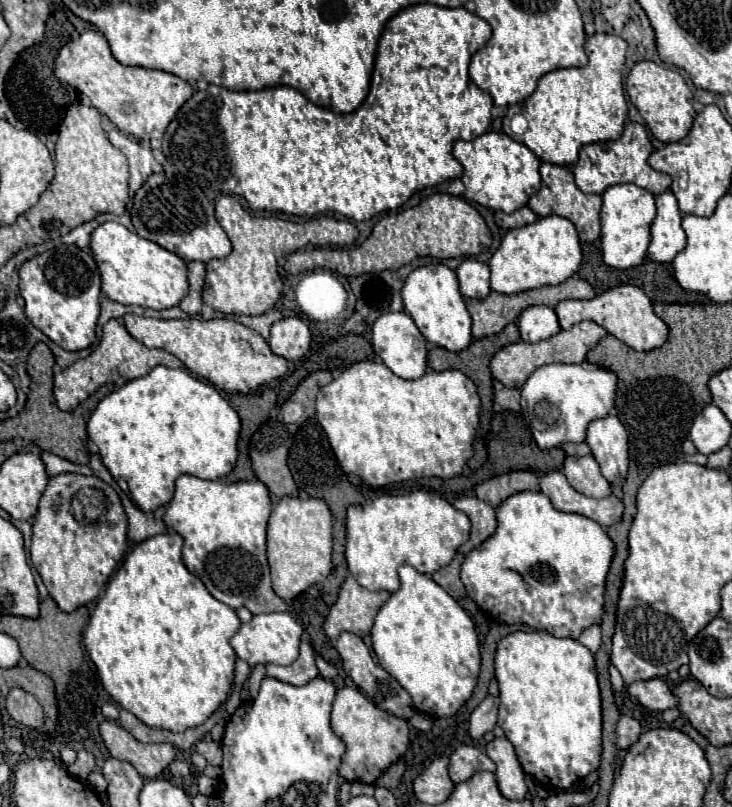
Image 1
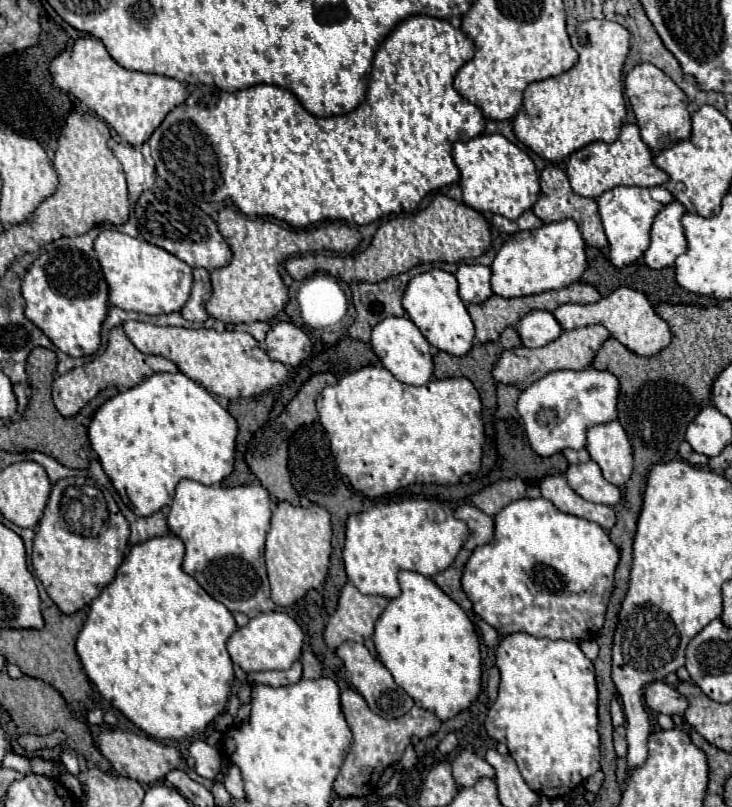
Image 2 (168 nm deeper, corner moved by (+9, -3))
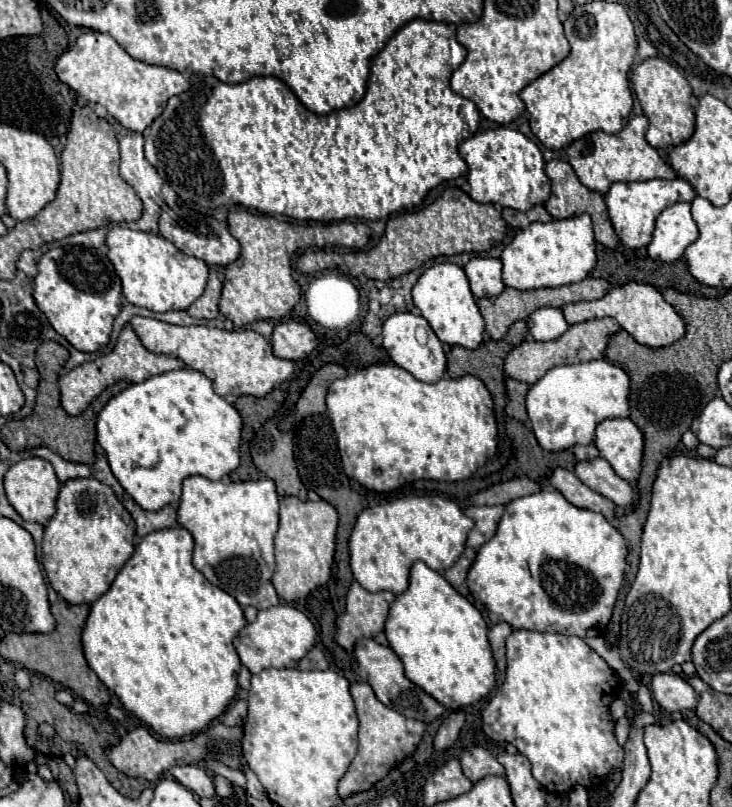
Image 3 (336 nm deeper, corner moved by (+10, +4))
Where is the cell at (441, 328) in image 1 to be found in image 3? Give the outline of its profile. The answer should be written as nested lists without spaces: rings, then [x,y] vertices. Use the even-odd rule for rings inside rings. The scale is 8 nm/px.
[[[451,262],[431,266],[413,286],[413,302],[421,310],[421,316],[431,324],[433,332],[439,336],[441,342],[463,348],[477,348],[483,342],[485,320],[477,308],[467,274],[461,266]]]

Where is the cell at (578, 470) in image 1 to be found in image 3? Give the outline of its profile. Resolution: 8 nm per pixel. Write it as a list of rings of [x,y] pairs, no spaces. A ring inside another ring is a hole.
[[[595,458],[595,460],[585,460],[577,462],[575,474],[583,484],[587,484],[591,490],[607,496],[613,500],[617,506],[631,506],[633,504],[633,488],[629,482],[619,478],[611,464],[605,458]]]

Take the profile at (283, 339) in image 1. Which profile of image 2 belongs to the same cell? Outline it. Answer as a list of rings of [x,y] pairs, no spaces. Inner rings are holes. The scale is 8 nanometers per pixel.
[[[276,323],[266,335],[266,353],[270,359],[284,365],[298,365],[312,351],[306,333],[292,323]]]

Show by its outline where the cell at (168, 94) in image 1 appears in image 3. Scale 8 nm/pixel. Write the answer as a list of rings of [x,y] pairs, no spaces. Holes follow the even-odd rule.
[[[85,32],[77,38],[75,46],[67,50],[55,64],[61,82],[79,92],[87,102],[97,102],[127,130],[143,132],[167,106],[171,96],[183,94],[189,80],[171,68],[151,66],[131,58],[109,34]]]

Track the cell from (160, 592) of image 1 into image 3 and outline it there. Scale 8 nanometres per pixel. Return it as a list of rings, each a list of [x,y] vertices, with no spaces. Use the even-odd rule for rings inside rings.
[[[181,526],[147,534],[119,570],[111,588],[93,602],[81,638],[85,658],[97,678],[119,696],[129,712],[169,740],[203,730],[231,704],[237,694],[237,674],[241,668],[233,638],[247,624],[239,602],[211,584],[191,564],[193,546],[191,532]]]

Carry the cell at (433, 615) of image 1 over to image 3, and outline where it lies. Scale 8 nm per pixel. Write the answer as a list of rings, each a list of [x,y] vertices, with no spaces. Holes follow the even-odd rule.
[[[423,562],[413,564],[409,588],[395,598],[385,624],[389,646],[401,658],[405,676],[451,710],[479,702],[495,686],[495,658],[487,632],[481,612]]]

